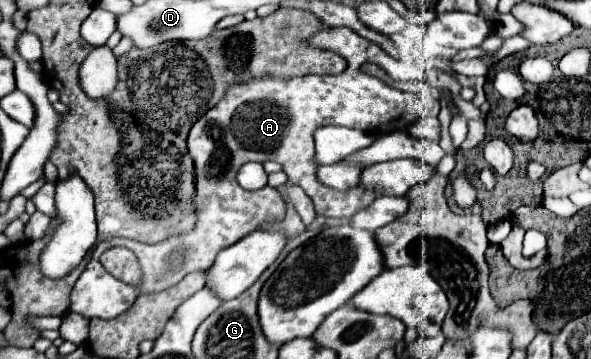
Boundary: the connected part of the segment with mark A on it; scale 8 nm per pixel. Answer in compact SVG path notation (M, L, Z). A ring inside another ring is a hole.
M334 27L334 29L324 29L318 31L316 35L312 35L310 43L318 49L344 49L344 59L348 61L348 67L344 69L344 73L340 75L318 75L318 77L292 77L292 79L276 79L276 77L256 77L252 79L252 83L240 83L236 87L230 87L228 93L224 95L224 99L220 99L220 103L216 107L212 107L206 115L202 115L190 129L188 135L188 151L196 163L196 211L198 211L198 223L194 227L194 231L180 235L180 237L170 237L162 243L155 245L146 245L137 241L130 241L125 238L113 238L97 245L92 253L91 260L82 275L80 275L74 291L72 291L72 305L70 311L82 313L88 319L98 317L98 319L114 319L120 313L124 313L126 309L132 307L134 299L140 293L158 293L164 291L172 285L176 285L180 279L184 279L188 273L192 271L206 271L212 267L218 251L234 245L238 239L246 237L250 231L256 231L262 223L276 223L284 217L286 205L280 197L280 193L272 187L264 187L258 191L246 191L238 185L236 181L236 173L238 169L246 163L246 161L276 161L280 165L284 165L284 171L288 177L292 177L292 181L296 181L300 177L300 187L306 191L306 195L314 201L314 209L318 215L324 217L352 217L356 211L364 207L368 207L376 197L378 191L366 191L364 187L352 187L348 191L336 191L330 187L324 187L318 179L316 179L316 161L314 161L314 147L310 147L310 135L316 131L316 127L322 125L342 125L342 127L352 127L352 129L360 129L360 131L368 131L368 133L390 133L390 131L408 131L408 127L420 119L420 117L428 117L428 115L436 115L438 107L434 105L434 109L428 105L424 105L414 93L404 93L398 89L392 89L388 85L384 85L382 81L377 80L360 70L362 63L392 63L392 59L372 41L360 37L358 33L354 33L348 27ZM114 246L123 246L132 250L136 255L140 265L142 265L142 287L130 287L124 285L121 280L116 279L108 273L99 261L100 255L106 249ZM182 249L184 253L184 261L178 269L170 267L170 253Z

